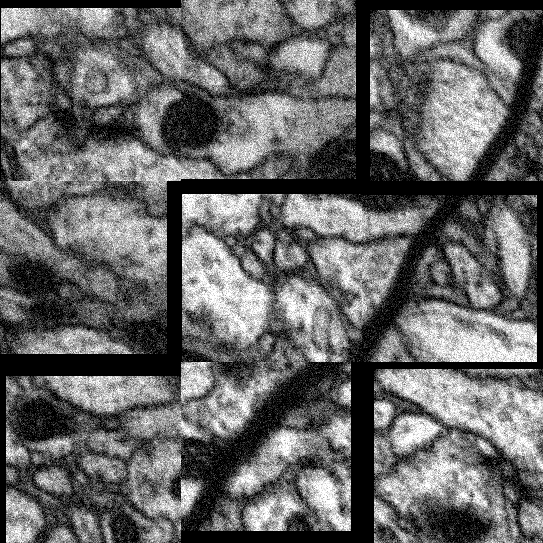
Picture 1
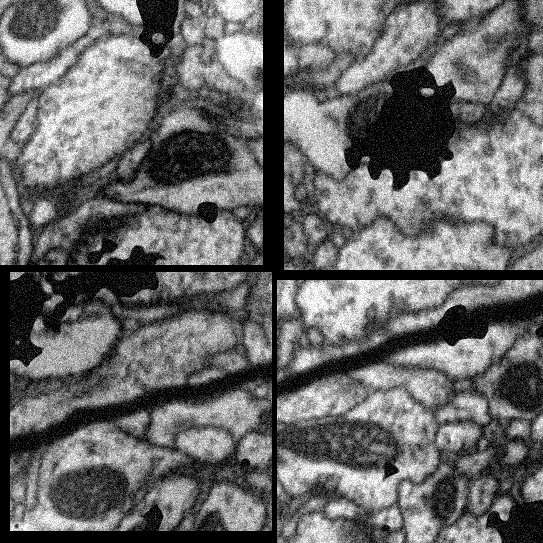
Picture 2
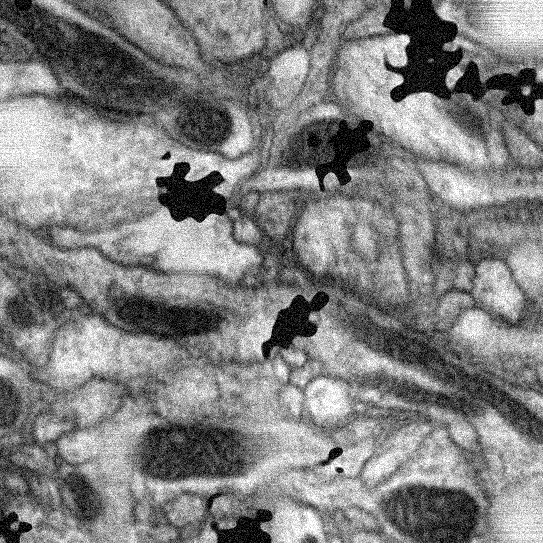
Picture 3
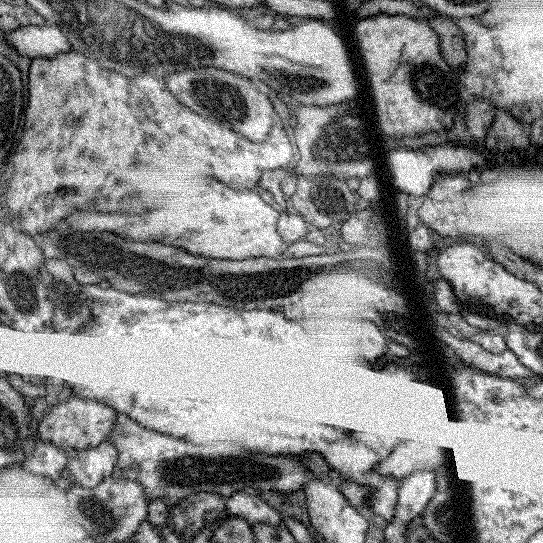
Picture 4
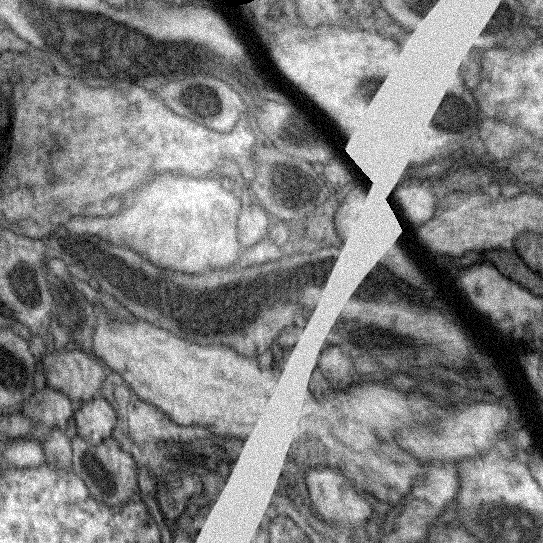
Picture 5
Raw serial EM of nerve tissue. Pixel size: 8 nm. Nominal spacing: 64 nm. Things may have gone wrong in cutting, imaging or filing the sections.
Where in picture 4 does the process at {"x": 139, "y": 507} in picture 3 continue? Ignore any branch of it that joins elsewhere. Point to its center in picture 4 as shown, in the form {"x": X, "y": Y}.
{"x": 157, "y": 512}

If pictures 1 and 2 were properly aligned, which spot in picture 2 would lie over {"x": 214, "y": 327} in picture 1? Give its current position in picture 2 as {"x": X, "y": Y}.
{"x": 363, "y": 329}

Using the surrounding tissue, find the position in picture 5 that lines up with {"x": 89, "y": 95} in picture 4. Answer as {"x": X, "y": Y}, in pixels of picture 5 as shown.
{"x": 74, "y": 113}

